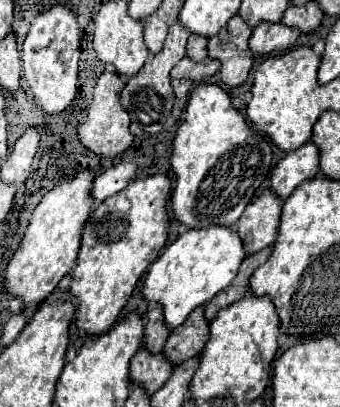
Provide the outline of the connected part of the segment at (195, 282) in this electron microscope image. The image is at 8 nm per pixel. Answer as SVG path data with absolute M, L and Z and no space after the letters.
M210 225L208 229L190 229L182 233L164 253L152 263L142 293L148 301L156 301L164 307L164 319L170 329L176 329L184 319L200 305L206 305L216 293L226 289L246 257L240 235L234 227Z

